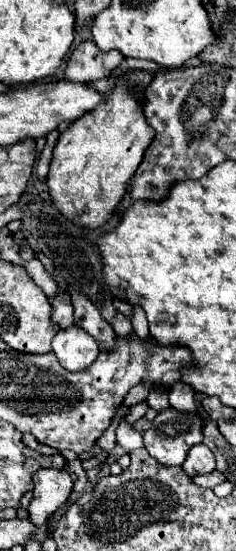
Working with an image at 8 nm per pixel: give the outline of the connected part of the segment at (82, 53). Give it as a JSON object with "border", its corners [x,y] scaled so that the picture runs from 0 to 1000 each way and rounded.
{"border":[[[364,73],[356,80],[331,80],[305,91],[271,123],[271,142],[297,149],[381,149],[449,142],[483,123],[508,120],[517,109],[517,94],[424,94],[390,73]]]}

